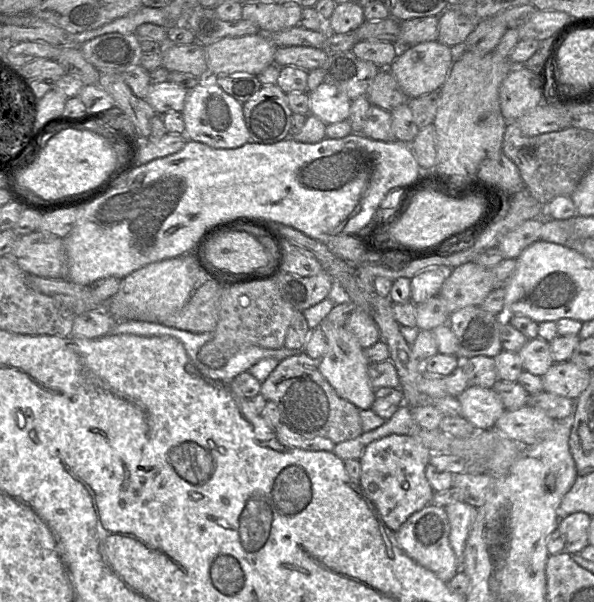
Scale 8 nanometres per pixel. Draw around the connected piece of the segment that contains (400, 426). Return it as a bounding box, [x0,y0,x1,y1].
[358,403,417,446]

